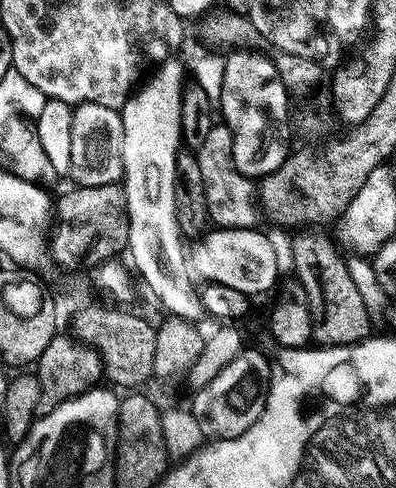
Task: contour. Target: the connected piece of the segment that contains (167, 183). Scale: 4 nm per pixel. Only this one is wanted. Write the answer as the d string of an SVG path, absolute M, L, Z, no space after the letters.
M170 58L162 61L145 86L132 93L121 109L123 122L123 187L125 189L125 208L129 214L129 243L127 256L133 259L139 275L145 279L147 287L153 291L153 296L166 309L168 315L178 316L184 320L200 321L200 316L206 315L206 309L201 304L201 293L198 285L193 285L191 279L190 261L187 259L187 244L179 230L179 222L175 218L175 194L179 190L177 179L177 153L182 151L181 138L182 94L185 89L185 67L180 59Z

